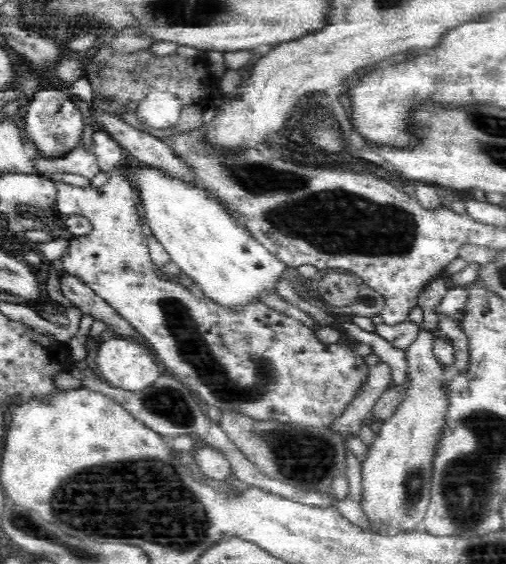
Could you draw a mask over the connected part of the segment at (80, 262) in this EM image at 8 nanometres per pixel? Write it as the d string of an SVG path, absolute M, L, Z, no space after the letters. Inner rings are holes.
M111 174L107 182L105 182L101 188L74 187L67 183L58 183L57 185L58 199L56 200L55 207L57 207L58 211L62 214L62 217L82 215L91 223L91 232L89 232L87 236L72 237L69 248L60 258L61 264L63 264L63 274L83 282L83 284L95 291L97 296L111 305L123 319L131 323L132 326L151 343L156 353L161 357L161 360L163 360L165 370L167 369L169 374L174 375L180 383L183 383L185 387L192 391L199 401L203 401L205 404L209 404L209 406L213 406L213 408L220 410L221 416L227 413L237 413L237 415L251 418L251 420L257 422L273 420L289 427L295 427L295 429L323 428L329 426L335 419L339 418L346 411L346 408L350 406L351 402L357 398L363 388L371 386L369 382L371 367L365 362L365 358L361 356L361 354L355 352L353 347L339 343L321 341L317 337L315 329L310 329L299 320L295 320L295 318L291 318L291 316L285 316L285 314L281 314L281 312L277 312L277 310L273 310L273 308L269 308L269 306L259 301L245 301L241 302L239 305L221 305L219 301L211 299L210 296L200 291L187 289L181 285L179 281L169 281L171 274L173 274L169 266L175 266L175 264L173 264L172 260L171 264L167 263L163 264L163 266L159 266L159 264L155 264L155 262L151 260L149 247L147 247L147 237L141 229L139 215L137 215L136 193L133 192L131 183L126 176Z

